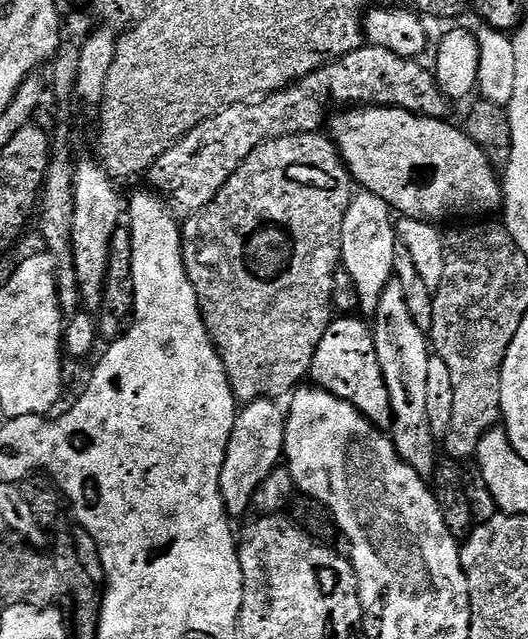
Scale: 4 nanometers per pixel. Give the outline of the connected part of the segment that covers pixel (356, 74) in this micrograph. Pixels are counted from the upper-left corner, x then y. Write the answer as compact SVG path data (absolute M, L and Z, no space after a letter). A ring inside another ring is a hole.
M364 44L358 46L353 52L343 55L320 66L319 69L306 74L294 84L286 86L283 90L277 90L273 94L260 97L258 100L239 102L236 106L230 106L228 110L222 110L209 120L197 124L184 136L169 152L161 155L154 164L145 171L150 189L166 200L176 211L184 210L184 215L198 214L206 208L225 188L229 176L237 172L237 168L247 157L250 156L261 145L262 142L284 138L290 134L314 134L320 129L319 126L328 121L327 105L330 102L340 102L340 107L347 108L354 104L356 107L365 106L393 106L400 110L407 110L410 114L424 114L426 118L448 117L452 103L449 101L443 89L439 87L439 81L435 79L434 73L422 66L422 61L413 58L402 58L397 52L389 52L389 48L381 48Z

